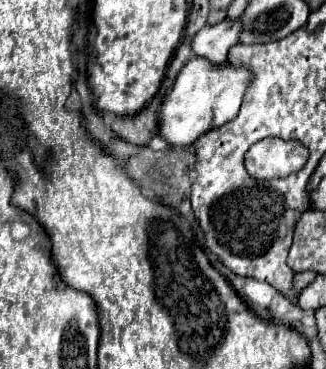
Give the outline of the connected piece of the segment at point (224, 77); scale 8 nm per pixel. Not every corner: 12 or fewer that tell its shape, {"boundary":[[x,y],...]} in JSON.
{"boundary":[[195,58],[159,110],[159,136],[187,148],[231,122],[247,68]]}

